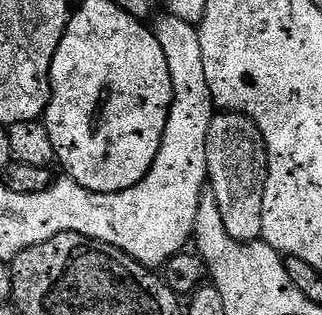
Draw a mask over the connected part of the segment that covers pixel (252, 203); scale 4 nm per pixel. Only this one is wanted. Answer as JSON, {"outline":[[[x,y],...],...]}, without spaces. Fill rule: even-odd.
{"outline":[[[219,112],[209,124],[209,136],[205,140],[205,156],[207,157],[207,182],[209,193],[217,200],[217,208],[221,208],[221,220],[225,220],[225,232],[233,236],[238,242],[258,242],[262,239],[261,232],[261,204],[265,200],[265,180],[267,179],[267,149],[263,146],[263,137],[252,118],[242,112]]]}

